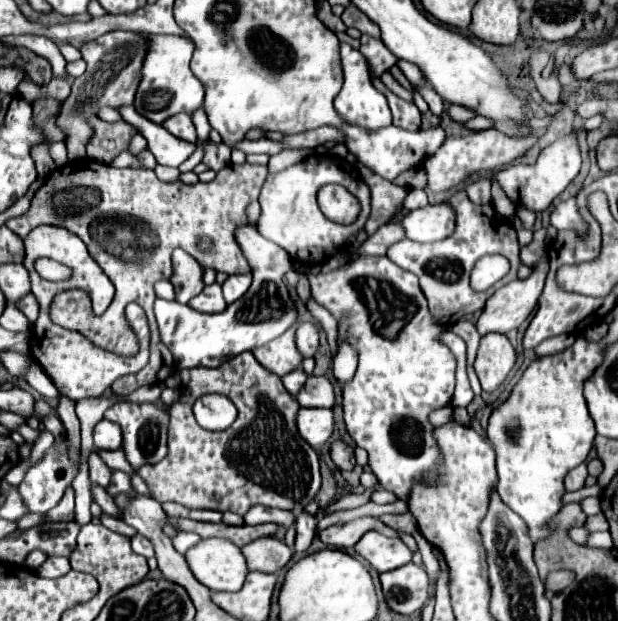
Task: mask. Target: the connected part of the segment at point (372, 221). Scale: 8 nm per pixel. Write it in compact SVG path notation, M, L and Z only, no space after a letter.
M356 165L356 169L372 191L372 213L364 225L366 235L370 237L380 225L388 223L390 213L394 211L396 205L402 205L408 191L378 177L378 175L374 175L374 173L370 173L370 169L366 169L366 165Z

